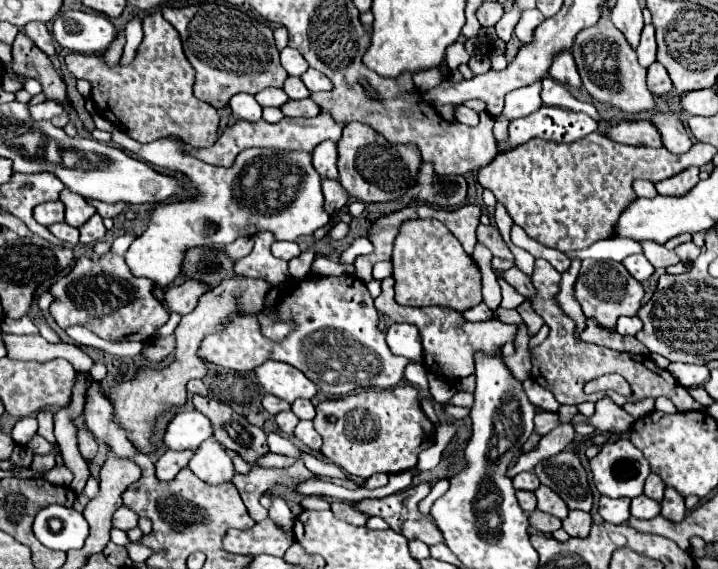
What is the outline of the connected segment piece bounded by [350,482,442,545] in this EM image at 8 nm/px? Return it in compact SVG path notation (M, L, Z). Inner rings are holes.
M421 482L384 499L362 499L350 505L364 515L382 517L390 525L390 529L404 535L408 541L418 539L426 545L436 545L442 541L440 529L432 523L430 517L418 513L418 501L424 499L430 489L428 482Z

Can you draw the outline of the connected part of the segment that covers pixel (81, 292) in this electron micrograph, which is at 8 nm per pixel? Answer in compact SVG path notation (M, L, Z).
M104 255L100 261L92 261L88 257L80 257L74 263L74 269L60 277L50 293L54 295L54 303L50 305L50 313L62 329L72 325L82 325L108 341L150 341L156 335L156 329L168 321L166 307L152 295L152 283L148 279L134 277L124 263L124 257Z

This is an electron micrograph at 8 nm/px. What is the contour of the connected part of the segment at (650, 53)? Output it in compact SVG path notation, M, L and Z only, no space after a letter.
M644 25L640 43L636 47L638 61L642 67L650 67L652 61L656 61L656 41L654 41L654 25Z

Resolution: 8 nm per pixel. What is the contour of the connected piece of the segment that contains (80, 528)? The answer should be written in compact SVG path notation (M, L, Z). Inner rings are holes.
M50 505L44 507L36 519L34 519L34 535L38 541L50 549L60 549L60 551L70 551L70 549L80 549L88 537L88 523L84 521L82 513L62 507L62 505ZM50 519L60 519L62 529L52 531L48 521Z

